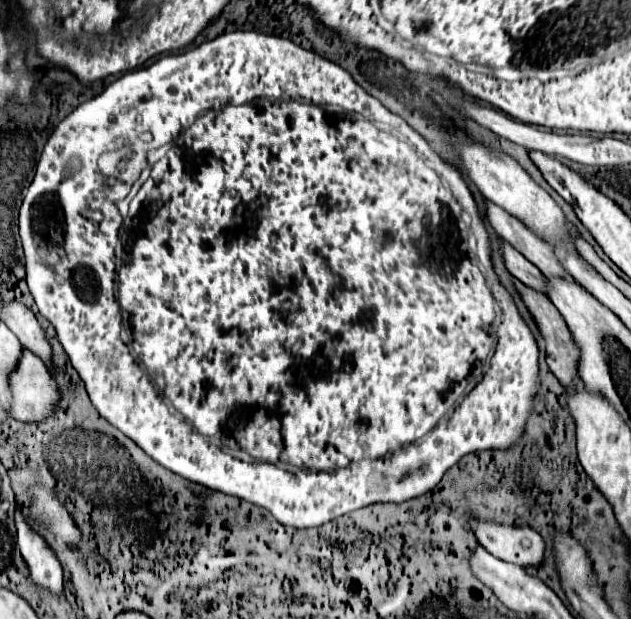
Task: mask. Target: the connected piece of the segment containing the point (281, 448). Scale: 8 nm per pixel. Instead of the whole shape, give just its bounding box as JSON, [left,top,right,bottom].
[18,30,540,530]

